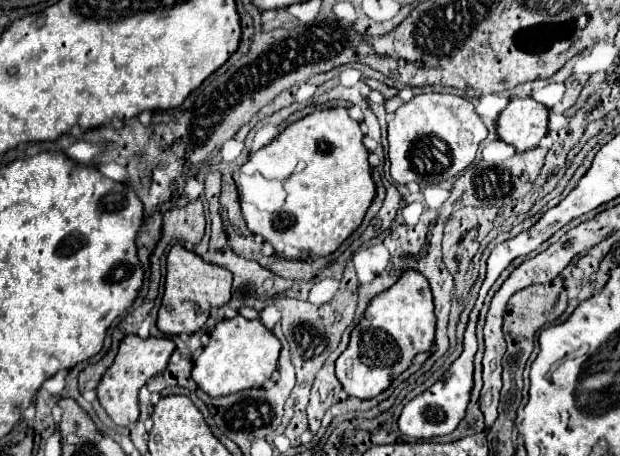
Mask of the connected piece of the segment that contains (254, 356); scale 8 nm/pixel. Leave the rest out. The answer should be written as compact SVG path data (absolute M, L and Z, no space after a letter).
M234 316L230 320L218 322L216 328L210 332L208 346L204 346L202 354L194 360L192 380L212 398L248 388L258 388L278 368L278 354L280 340L260 320L246 320L244 316Z

